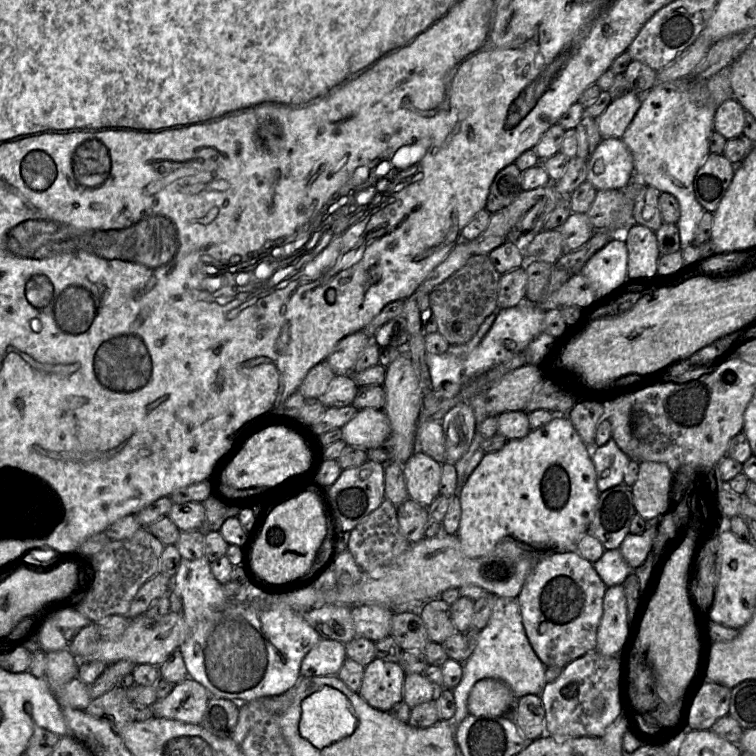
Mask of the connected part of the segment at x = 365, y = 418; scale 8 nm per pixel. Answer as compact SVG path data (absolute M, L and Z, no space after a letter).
M362 409L341 429L346 445L370 450L386 442L391 434L389 420L383 410Z

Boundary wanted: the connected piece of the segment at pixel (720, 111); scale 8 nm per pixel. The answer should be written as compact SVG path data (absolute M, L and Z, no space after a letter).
M735 98L726 100L716 110L714 131L726 140L742 137L745 112L746 110Z

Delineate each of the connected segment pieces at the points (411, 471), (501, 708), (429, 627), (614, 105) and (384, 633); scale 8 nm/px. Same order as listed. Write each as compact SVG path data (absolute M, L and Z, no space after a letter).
M416 451L403 465L403 475L409 498L429 506L440 494L442 464Z
M485 678L475 683L467 701L469 715L476 717L508 716L516 697L504 682Z
M435 598L419 609L430 641L441 645L448 637L457 633L451 620L450 606L440 598Z
M631 91L614 99L596 118L602 139L621 138L637 113L641 100L641 95Z
M378 604L353 606L351 615L356 637L378 642L390 635L393 612Z

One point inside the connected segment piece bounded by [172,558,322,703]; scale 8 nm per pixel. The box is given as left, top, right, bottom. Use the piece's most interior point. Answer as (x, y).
(239, 652)

